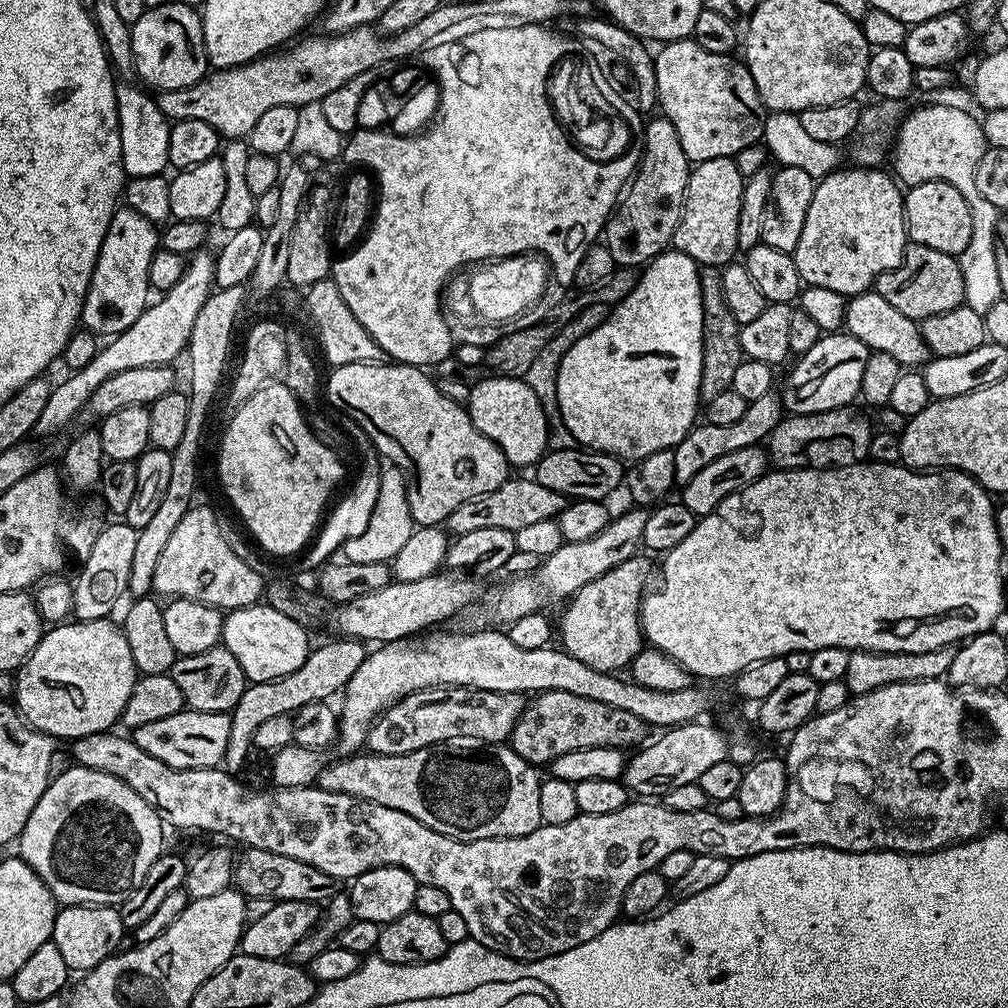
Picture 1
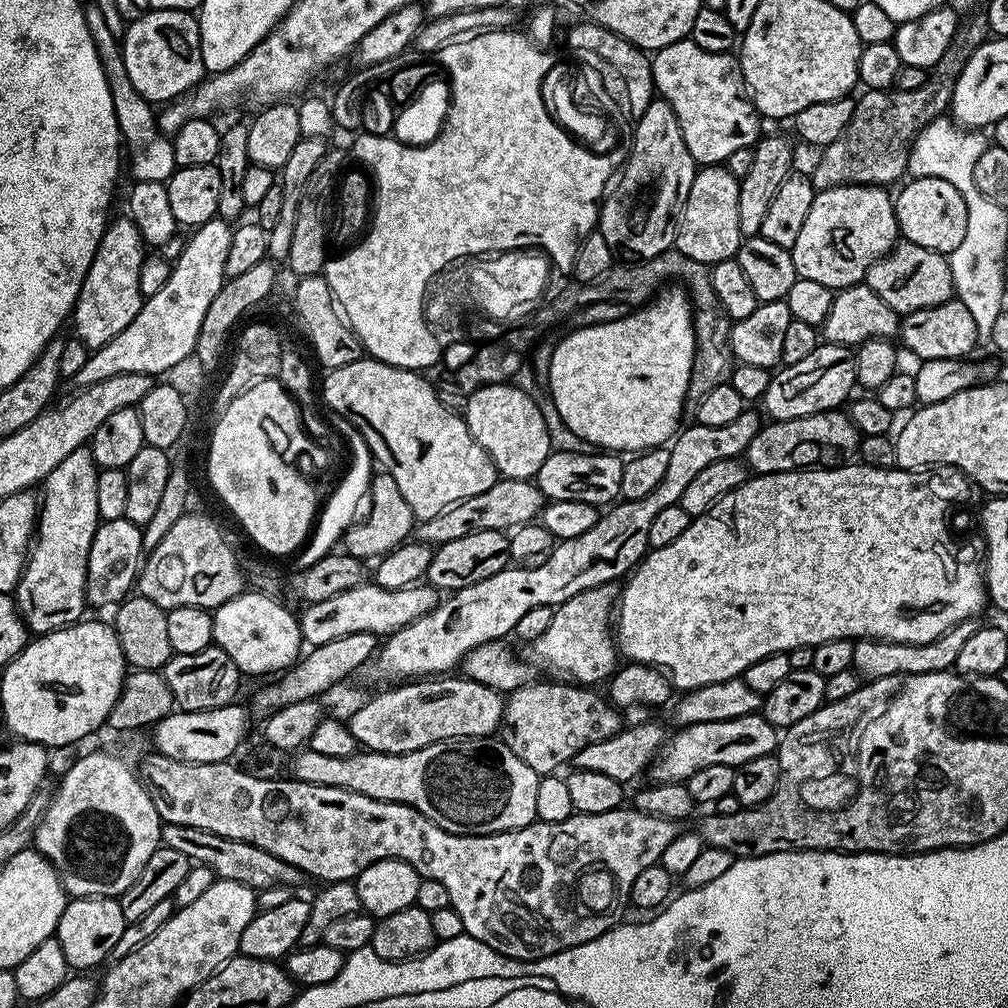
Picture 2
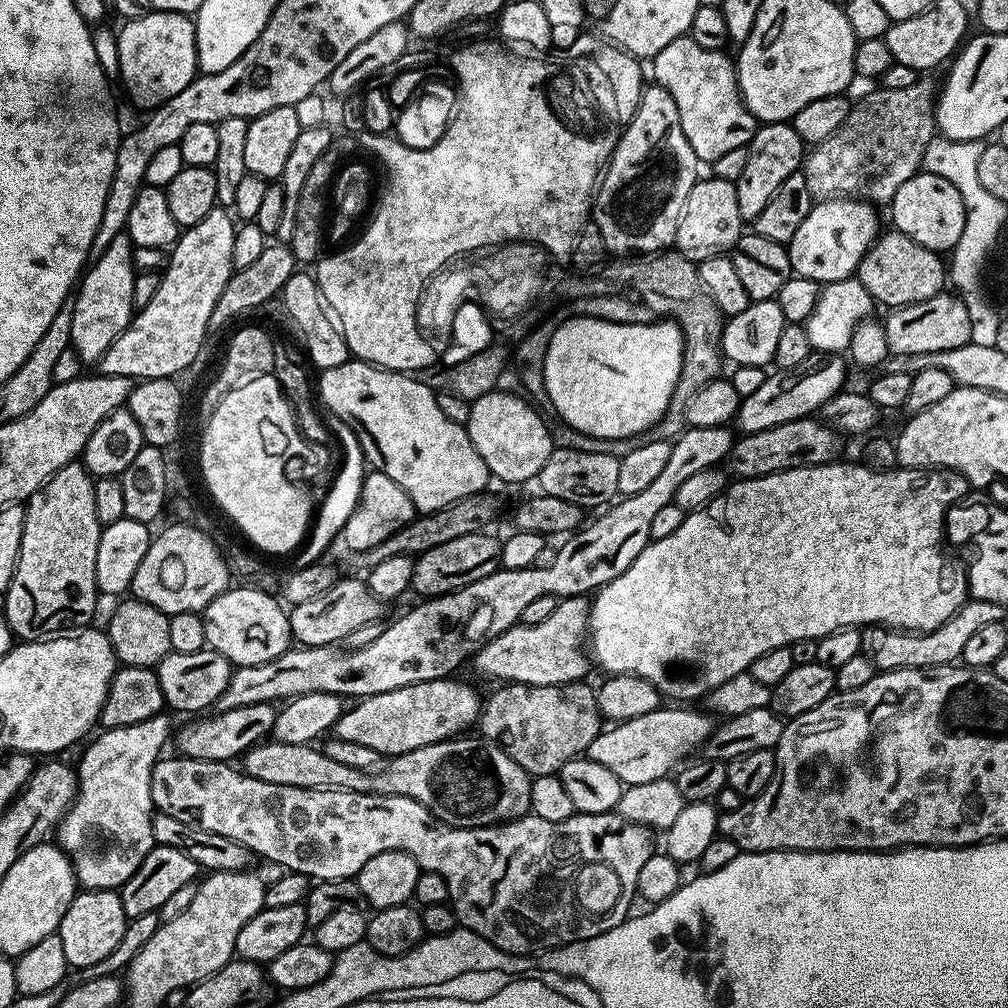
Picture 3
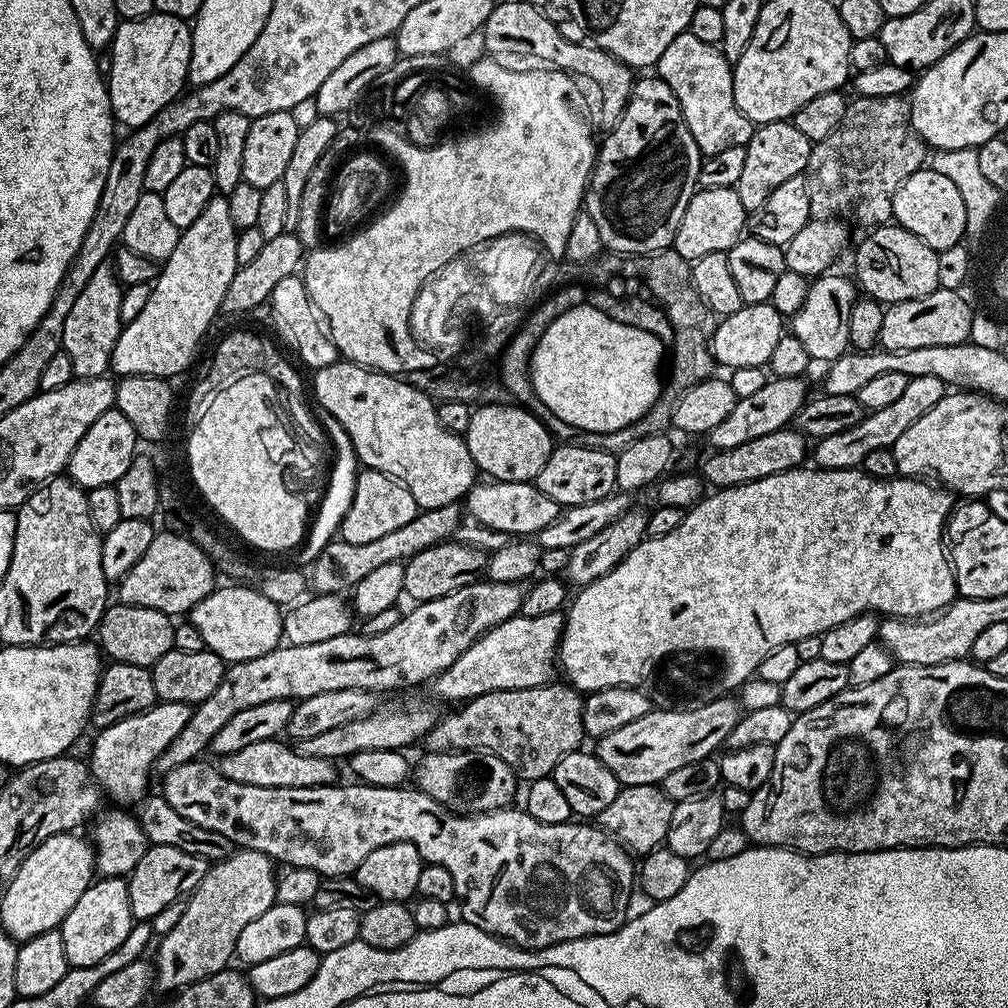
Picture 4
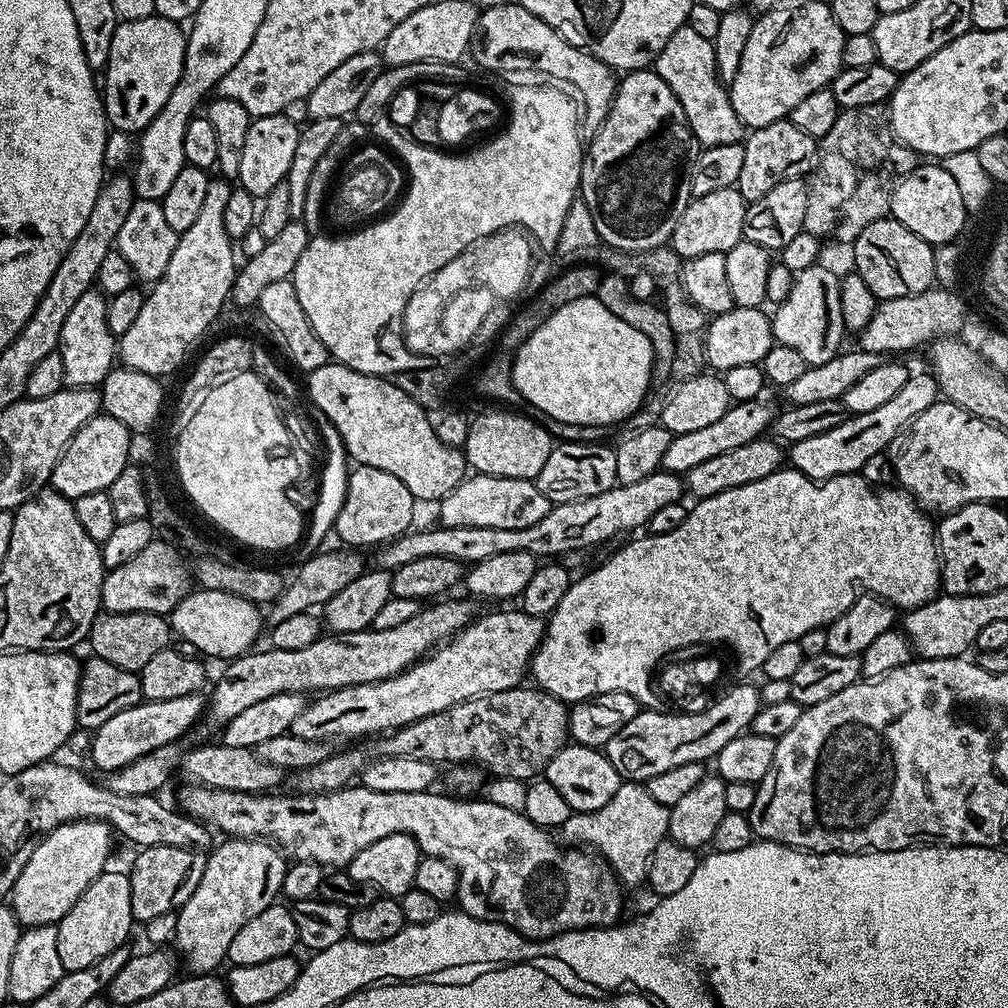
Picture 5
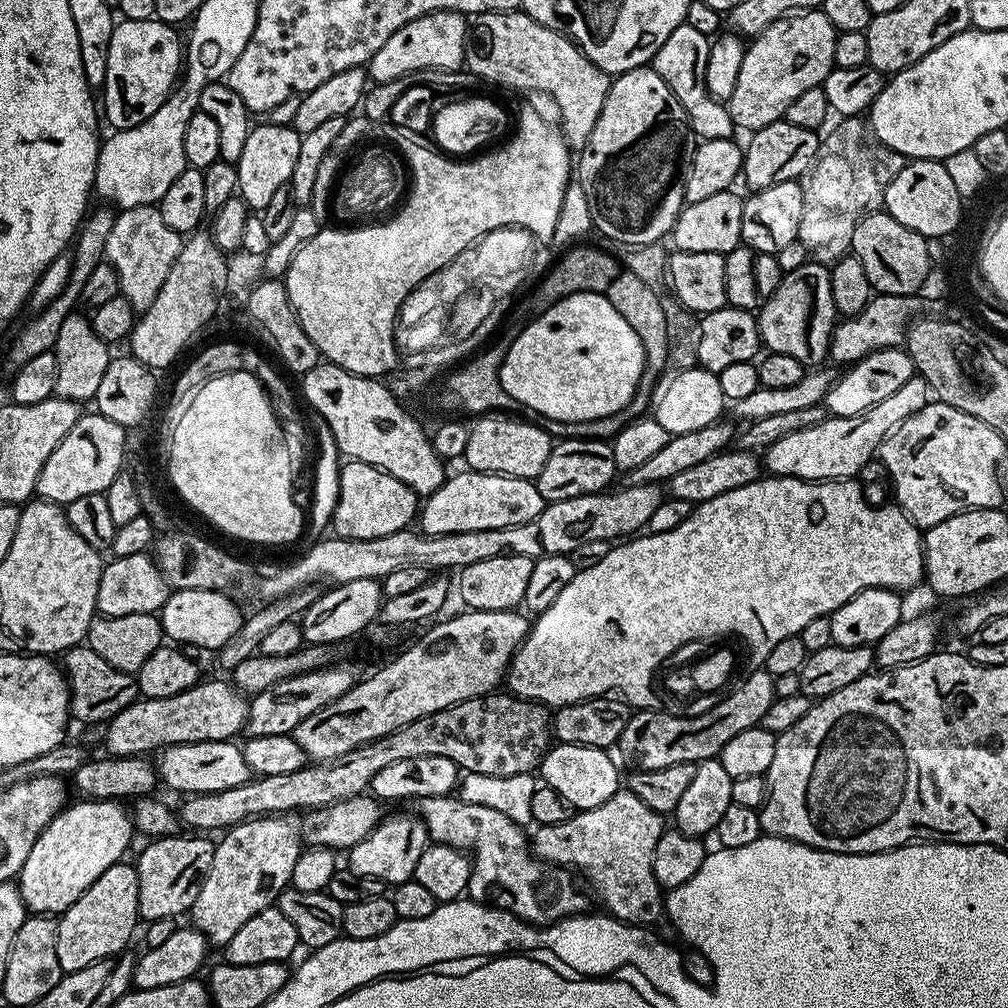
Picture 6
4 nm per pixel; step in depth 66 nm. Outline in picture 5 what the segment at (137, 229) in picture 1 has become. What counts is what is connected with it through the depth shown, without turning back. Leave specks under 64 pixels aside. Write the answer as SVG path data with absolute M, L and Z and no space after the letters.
M93 290L82 294L62 326L60 346L62 366L66 369L64 382L70 388L96 388L112 373L118 360L118 340L108 328L108 300L103 292Z

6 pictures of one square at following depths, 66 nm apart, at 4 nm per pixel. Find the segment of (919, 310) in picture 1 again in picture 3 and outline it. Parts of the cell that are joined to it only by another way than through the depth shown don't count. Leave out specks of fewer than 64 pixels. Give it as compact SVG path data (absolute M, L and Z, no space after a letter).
M895 230L885 231L876 237L870 250L862 258L858 278L862 286L872 295L877 305L888 304L889 309L900 308L904 304L922 302L934 298L946 288L946 264L941 253L931 252L926 246L914 242L906 234Z

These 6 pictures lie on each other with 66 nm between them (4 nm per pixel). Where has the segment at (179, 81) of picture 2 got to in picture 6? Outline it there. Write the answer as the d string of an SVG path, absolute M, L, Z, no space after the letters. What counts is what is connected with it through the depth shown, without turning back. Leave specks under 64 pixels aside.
M155 18L121 19L117 23L114 34L110 38L110 54L106 58L106 78L102 89L102 95L104 95L102 116L113 124L111 126L113 129L133 128L146 122L146 118L150 118L150 114L154 114L154 110L158 110L158 106L162 106L164 101L172 95L182 72L182 36L176 32L179 31L173 25L165 24L163 20Z

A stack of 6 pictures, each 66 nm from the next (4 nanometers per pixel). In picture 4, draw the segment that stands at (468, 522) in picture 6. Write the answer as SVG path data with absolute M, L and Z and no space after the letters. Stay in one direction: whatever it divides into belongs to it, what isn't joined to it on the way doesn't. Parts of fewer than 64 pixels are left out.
M495 482L477 483L466 497L466 512L475 523L492 528L495 532L506 532L512 538L532 538L536 533L546 530L552 522L559 518L562 505L554 502L535 483L529 482Z

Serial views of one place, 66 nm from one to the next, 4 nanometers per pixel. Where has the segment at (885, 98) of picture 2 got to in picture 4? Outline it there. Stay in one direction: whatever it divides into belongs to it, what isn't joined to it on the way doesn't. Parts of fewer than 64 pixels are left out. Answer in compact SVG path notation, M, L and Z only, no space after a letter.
M856 96L842 114L842 122L826 138L813 143L806 173L813 217L843 218L853 225L887 224L893 219L892 199L898 186L925 164L926 145L912 131L908 104L901 97Z

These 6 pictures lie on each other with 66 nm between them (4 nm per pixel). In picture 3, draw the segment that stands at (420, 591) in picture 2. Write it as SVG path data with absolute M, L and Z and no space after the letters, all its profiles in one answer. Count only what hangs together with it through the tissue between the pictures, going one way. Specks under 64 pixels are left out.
M337 579L335 584L326 590L326 594L318 594L318 598L310 598L310 602L291 605L288 621L292 631L292 639L297 645L306 648L327 648L347 641L358 626L366 626L366 622L381 619L381 601L368 589L367 583L360 580Z

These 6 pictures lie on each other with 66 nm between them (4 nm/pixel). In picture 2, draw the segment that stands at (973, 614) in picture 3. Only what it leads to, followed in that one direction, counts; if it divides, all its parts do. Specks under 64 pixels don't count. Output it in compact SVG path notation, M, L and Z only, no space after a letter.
M975 619L963 620L946 634L942 634L934 642L925 644L903 644L889 640L857 639L854 643L852 668L859 672L865 681L891 676L909 676L910 674L934 674L949 671L955 665L959 652L978 627Z

